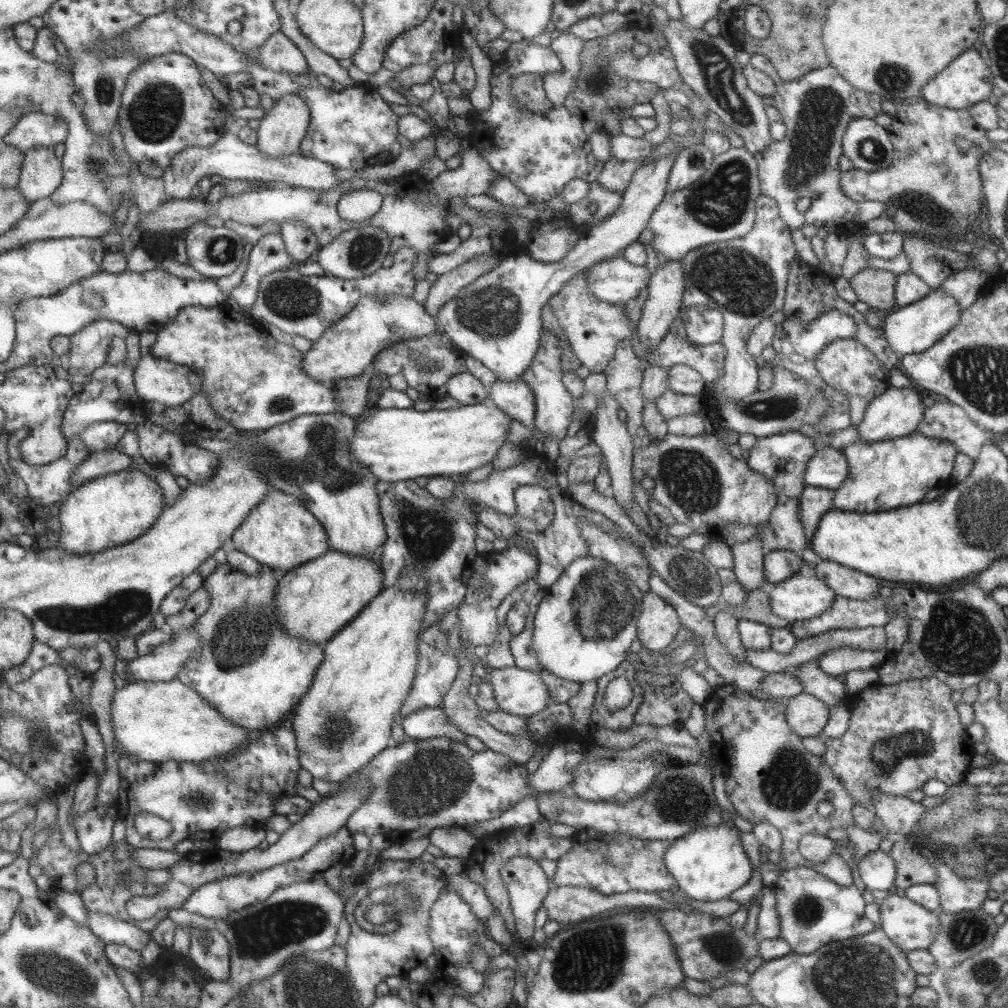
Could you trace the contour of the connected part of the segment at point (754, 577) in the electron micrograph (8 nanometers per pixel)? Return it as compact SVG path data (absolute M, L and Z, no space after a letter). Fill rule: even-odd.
M758 537L743 540L731 546L734 555L734 568L738 581L747 592L766 588L764 572L764 551Z

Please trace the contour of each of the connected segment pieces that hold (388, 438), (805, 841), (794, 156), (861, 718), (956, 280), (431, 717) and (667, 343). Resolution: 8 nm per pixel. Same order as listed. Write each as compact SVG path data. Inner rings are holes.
M483 402L474 405L460 405L457 408L439 410L387 409L374 407L367 411L356 423L354 435L349 441L352 456L368 466L378 481L398 482L422 479L433 476L450 477L452 474L467 475L474 468L480 468L493 460L498 450L507 440L512 418L500 408L486 406Z
M810 832L802 836L799 852L804 859L814 863L823 863L834 853L841 855L852 869L854 882L851 887L843 887L808 867L781 870L778 880L770 886L776 896L779 937L791 946L791 950L796 954L812 954L829 942L873 932L875 924L865 916L864 907L867 902L864 901L862 893L866 886L855 862L855 845L850 841L849 846L843 848L828 836Z
M753 54L749 63L776 82L776 91L771 98L786 126L781 141L773 140L765 151L755 154L761 194L776 200L780 218L791 230L812 224L844 237L861 232L869 220L883 215L885 204L878 201L856 202L844 194L840 186L839 164L843 155L843 136L852 119L874 119L883 114L881 105L884 98L876 93L858 90L842 78L831 64L790 81L779 77L776 67L764 54ZM798 198L811 200L811 205L803 213L797 209Z
M924 677L922 679L910 679L908 681L898 682L896 684L883 685L878 682L876 685L872 685L863 691L856 693L852 699L849 700L851 705L851 718L849 726L846 732L840 738L824 738L824 744L826 744L826 753L822 755L822 760L832 768L832 773L836 776L836 779L846 788L850 797L853 798L853 802L856 805L862 807L869 807L872 810L875 801L873 800L873 792L884 795L893 795L896 797L906 797L909 792L922 789L922 786L928 782L928 780L936 779L941 780L944 784L948 784L948 787L952 785L962 784L969 774L971 766L971 757L976 753L974 749L974 742L970 738L967 730L964 729L960 722L960 716L956 711L956 703L952 702L952 689L944 682L938 680L936 677Z
M977 268L966 269L950 274L940 283L937 290L956 299L958 306L964 311L978 299L980 289L988 279L988 275L984 271Z
M426 707L412 712L403 717L403 729L406 737L410 739L429 739L436 737L448 737L458 743L466 744L466 734L456 730L452 724L448 724L446 712L441 707Z
M678 316L674 318L668 334L658 344L657 349L650 353L650 363L664 369L675 365L694 368L706 385L709 385L723 374L727 349L720 343L708 346L692 344L688 340L684 320Z

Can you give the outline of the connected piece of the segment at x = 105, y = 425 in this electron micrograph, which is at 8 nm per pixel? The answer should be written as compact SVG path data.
M114 421L92 423L80 435L80 441L90 453L114 449L129 430L126 423Z

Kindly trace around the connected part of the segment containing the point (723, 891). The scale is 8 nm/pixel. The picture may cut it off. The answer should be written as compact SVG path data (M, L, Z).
M722 824L714 829L692 830L672 840L673 844L666 850L664 864L677 880L680 891L694 900L714 901L729 898L734 890L744 886L753 869L740 842L741 833Z

